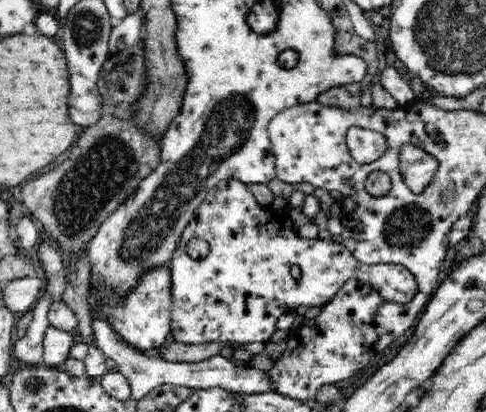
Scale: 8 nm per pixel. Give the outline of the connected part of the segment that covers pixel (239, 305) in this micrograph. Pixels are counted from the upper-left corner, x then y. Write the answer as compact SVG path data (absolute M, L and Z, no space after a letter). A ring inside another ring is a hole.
M233 178L229 180L221 180L215 188L207 192L207 198L197 207L193 218L187 223L187 226L183 229L181 238L179 239L177 249L170 259L169 272L171 273L171 284L172 284L172 319L171 319L171 339L177 342L184 342L185 344L203 344L204 342L226 342L231 346L235 346L237 343L250 343L250 342L262 342L266 343L269 338L275 332L275 323L279 316L292 312L298 306L318 306L318 308L323 308L326 304L329 304L338 290L349 280L350 278L357 277L367 283L370 283L371 287L376 290L385 300L391 302L398 302L399 304L405 304L410 300L413 300L415 293L417 292L417 281L412 275L412 272L404 267L403 265L395 264L377 264L377 265L365 265L359 263L352 255L349 250L345 249L343 243L337 241L326 241L325 239L316 238L301 238L298 236L298 229L293 225L290 217L288 217L285 212L282 212L278 207L264 208L259 206L253 194L249 191L247 185L239 180ZM192 238L203 238L203 240L209 243L210 252L206 258L203 260L195 260L189 258L187 253L185 253L185 246ZM298 266L301 269L301 277L295 279L291 277L291 267Z

